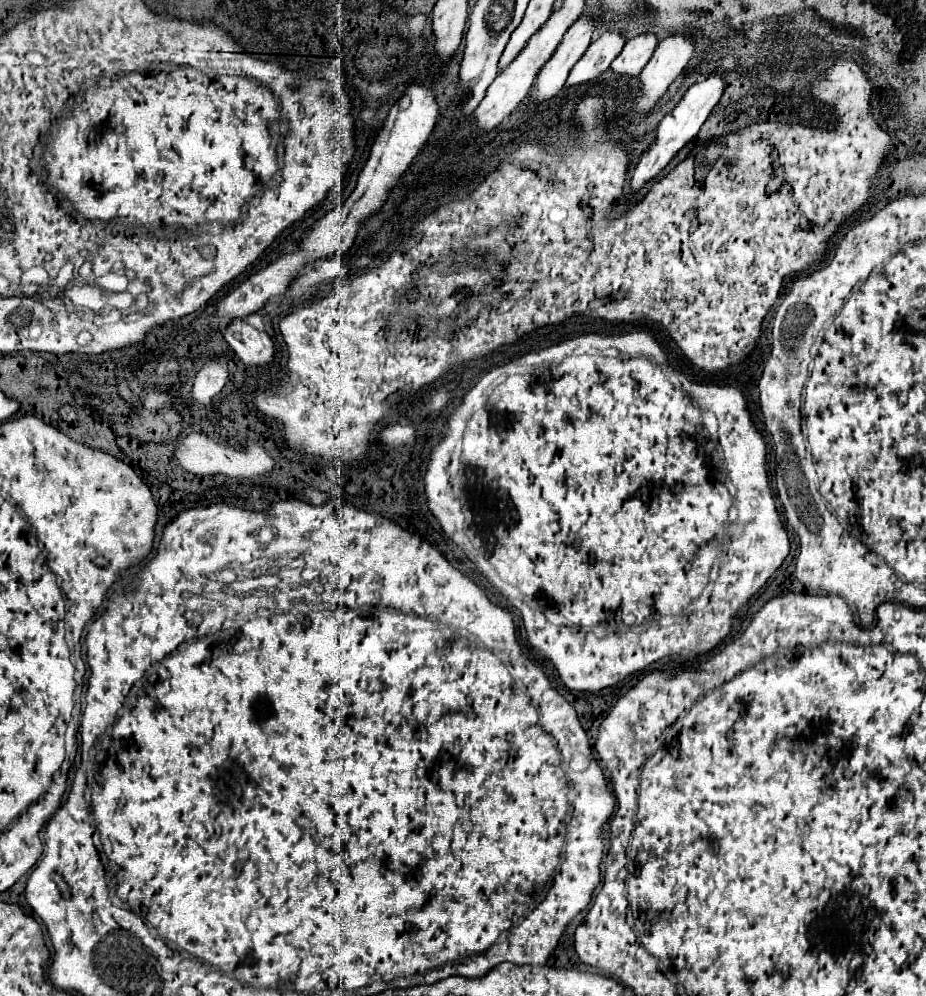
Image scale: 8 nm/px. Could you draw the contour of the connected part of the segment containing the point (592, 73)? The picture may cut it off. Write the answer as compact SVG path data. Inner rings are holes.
M606 32L598 40L594 40L578 64L570 70L570 76L566 80L566 86L590 82L598 78L602 72L608 70L608 66L614 62L614 58L620 54L622 46L626 44L626 38L616 32Z

